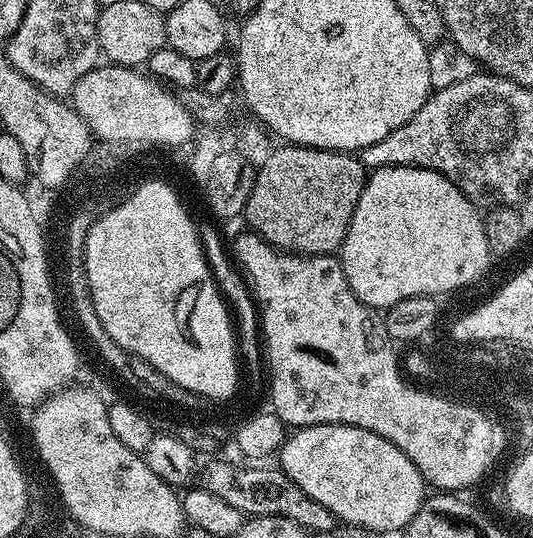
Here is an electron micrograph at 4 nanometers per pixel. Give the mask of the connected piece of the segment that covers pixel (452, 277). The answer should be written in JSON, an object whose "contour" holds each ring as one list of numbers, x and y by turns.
{"contour":[[387,167,368,174,345,242,340,247,339,260,357,298,371,309,384,311,399,303,399,299,453,293,479,280,491,262,491,254,478,206,468,201,455,183,430,169]]}

